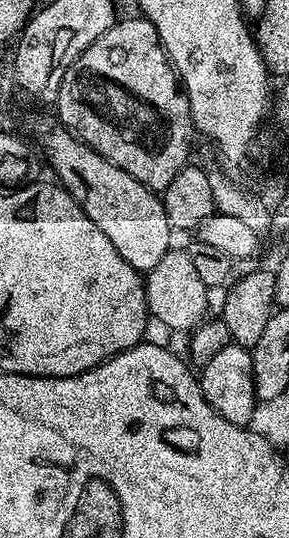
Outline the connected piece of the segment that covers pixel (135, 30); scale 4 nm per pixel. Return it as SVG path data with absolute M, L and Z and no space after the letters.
M146 18L138 19L120 19L68 66L65 78L61 78L57 97L58 123L82 144L89 145L94 152L101 154L101 158L113 162L113 166L125 170L125 174L133 174L137 182L152 192L161 194L169 182L177 178L180 170L188 167L193 137L191 107L153 22Z

